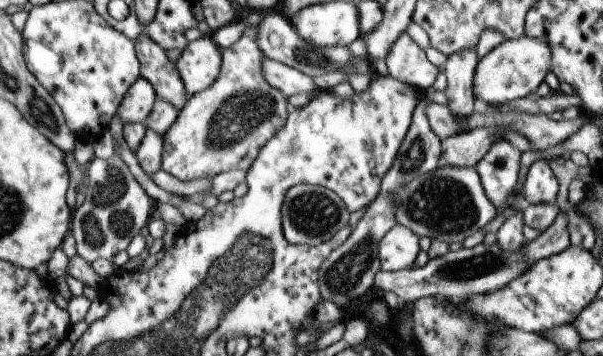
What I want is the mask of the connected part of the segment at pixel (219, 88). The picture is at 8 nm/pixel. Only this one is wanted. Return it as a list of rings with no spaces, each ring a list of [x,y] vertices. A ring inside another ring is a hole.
[[[248,26],[241,36],[221,51],[221,66],[217,78],[205,89],[185,100],[175,120],[162,136],[160,169],[173,178],[183,181],[211,179],[214,175],[239,169],[246,171],[259,149],[285,122],[290,106],[278,90],[269,86],[262,77],[261,62],[265,58],[255,44],[257,26]]]

